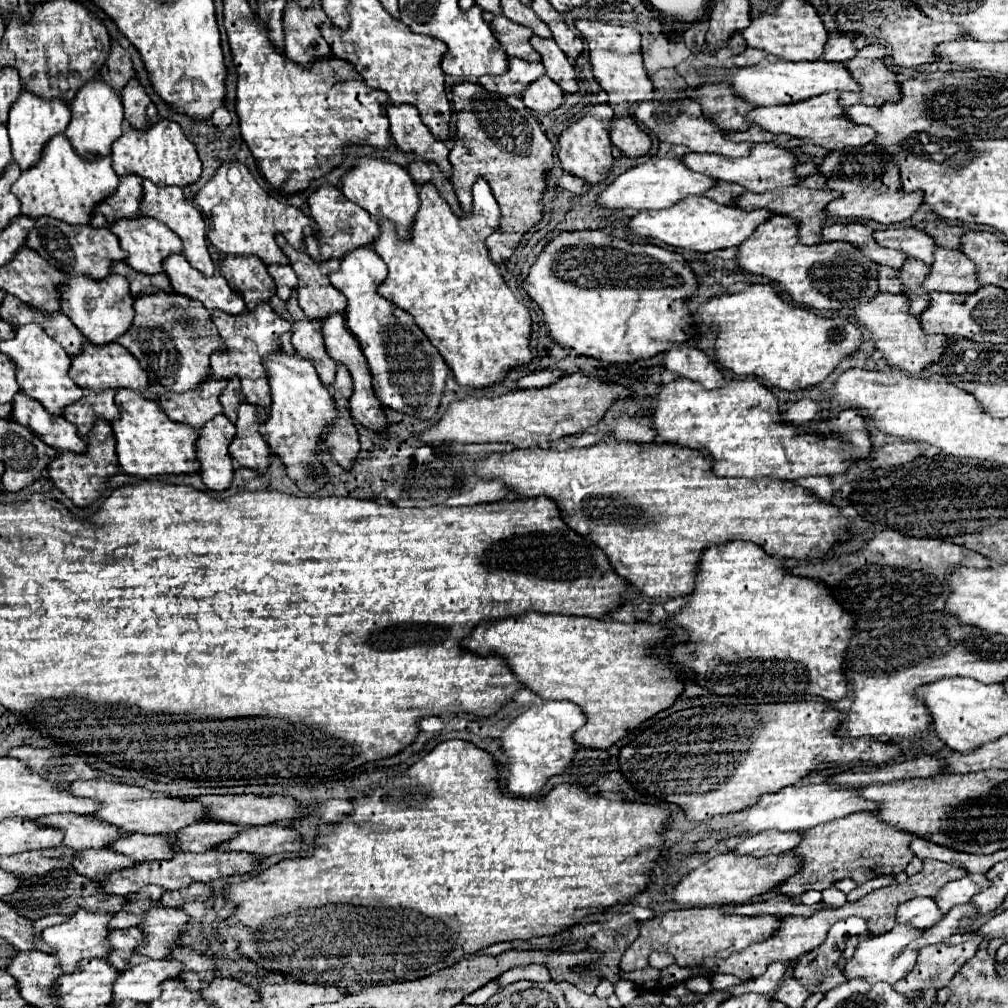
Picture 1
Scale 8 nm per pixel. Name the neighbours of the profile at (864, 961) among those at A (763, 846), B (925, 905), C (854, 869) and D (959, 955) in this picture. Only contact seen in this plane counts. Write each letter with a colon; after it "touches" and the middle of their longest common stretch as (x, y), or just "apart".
A: apart
B: touches (909, 925)
C: apart
D: touches (910, 969)

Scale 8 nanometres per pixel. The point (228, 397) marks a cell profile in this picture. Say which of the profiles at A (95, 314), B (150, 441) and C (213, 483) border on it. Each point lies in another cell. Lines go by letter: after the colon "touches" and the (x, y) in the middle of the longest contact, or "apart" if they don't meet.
A: apart
B: apart
C: touches (228, 418)

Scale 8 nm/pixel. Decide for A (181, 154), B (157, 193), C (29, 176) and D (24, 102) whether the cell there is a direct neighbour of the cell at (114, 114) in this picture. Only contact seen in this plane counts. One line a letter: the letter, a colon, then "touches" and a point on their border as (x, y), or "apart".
A: touches (116, 139)
B: apart
C: touches (82, 155)
D: touches (70, 118)

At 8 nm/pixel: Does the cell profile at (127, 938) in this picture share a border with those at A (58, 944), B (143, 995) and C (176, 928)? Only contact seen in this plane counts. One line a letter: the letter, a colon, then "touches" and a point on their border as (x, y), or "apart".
A: touches (109, 943)
B: touches (129, 963)
C: touches (143, 939)

